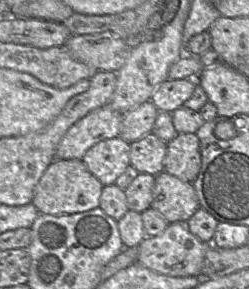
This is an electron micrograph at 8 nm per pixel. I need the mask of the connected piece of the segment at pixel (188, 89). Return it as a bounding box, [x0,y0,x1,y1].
[150,79,197,113]

